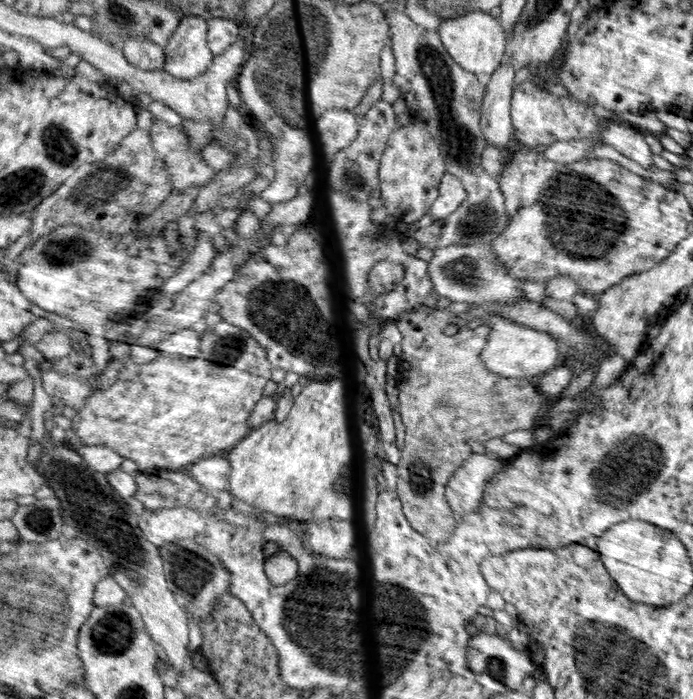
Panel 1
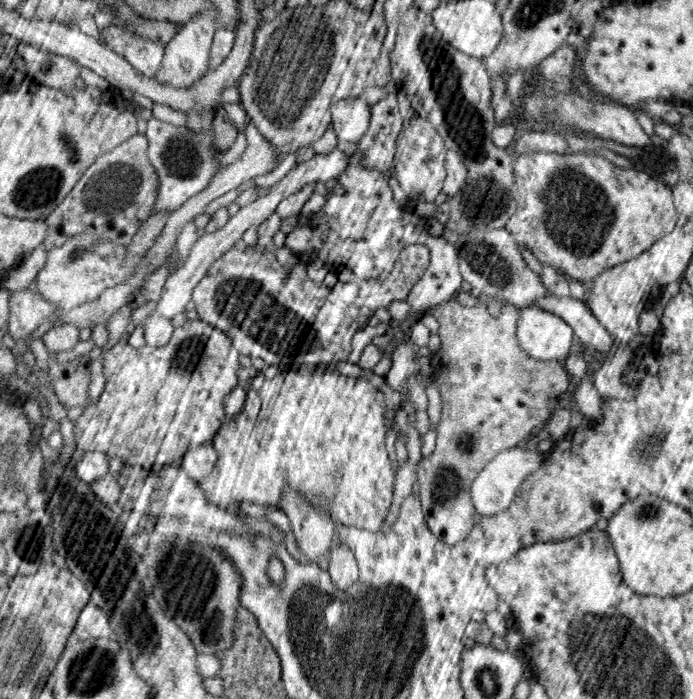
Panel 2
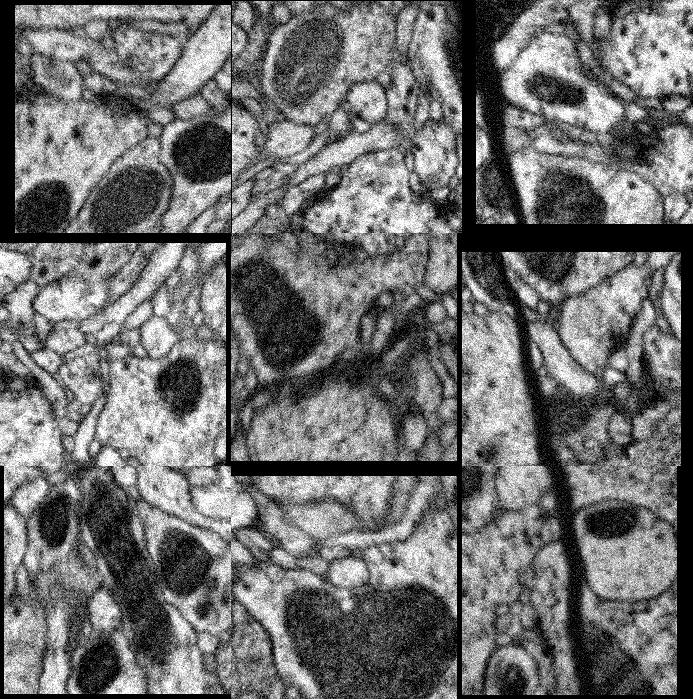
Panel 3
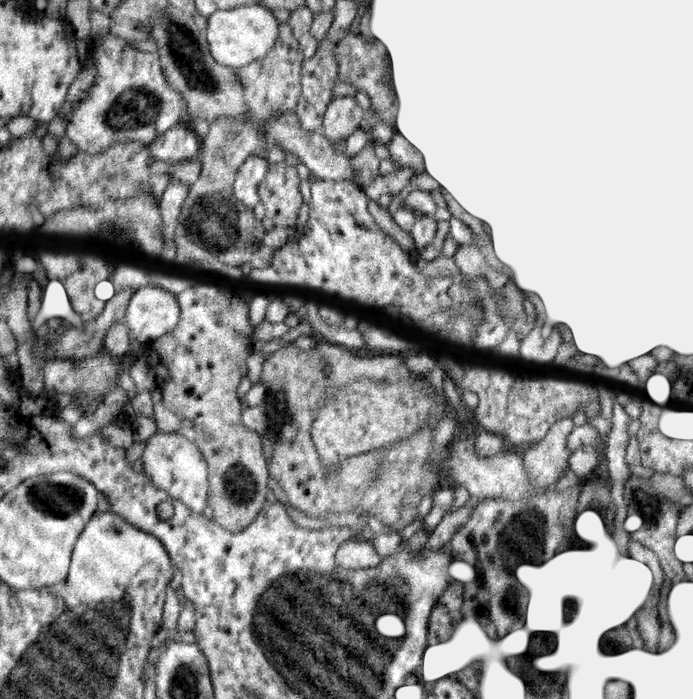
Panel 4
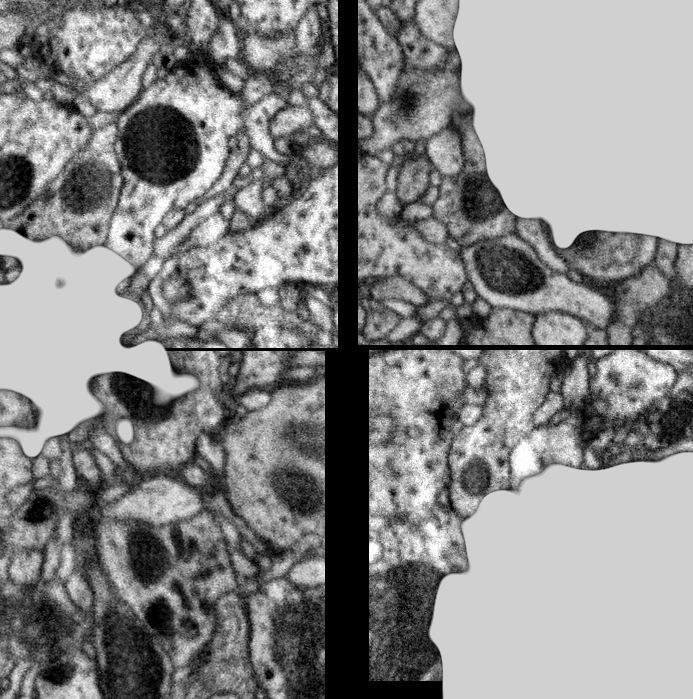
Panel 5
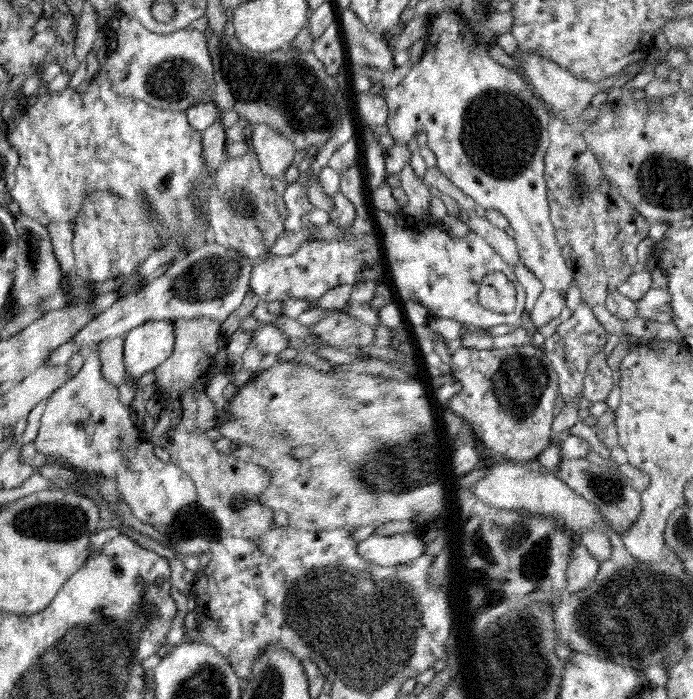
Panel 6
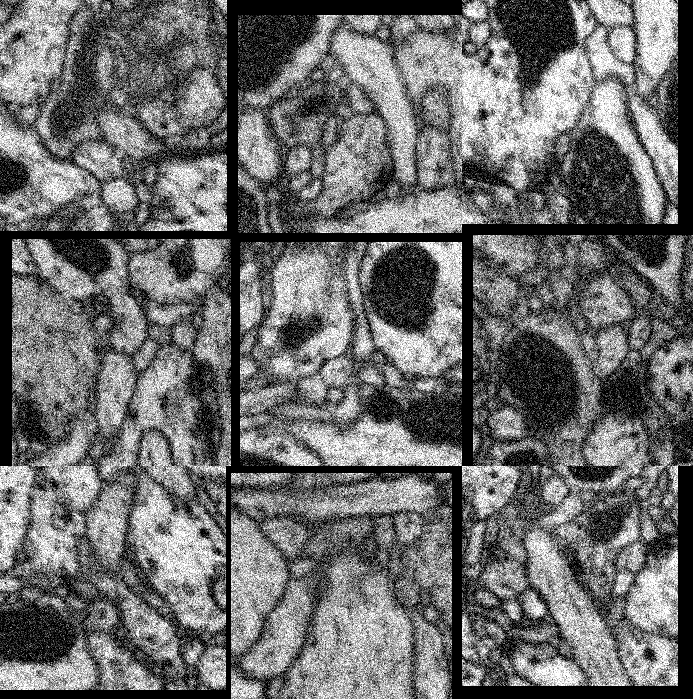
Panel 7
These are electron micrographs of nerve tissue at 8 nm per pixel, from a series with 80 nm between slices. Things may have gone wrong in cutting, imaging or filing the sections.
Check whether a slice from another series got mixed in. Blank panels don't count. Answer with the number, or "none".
7

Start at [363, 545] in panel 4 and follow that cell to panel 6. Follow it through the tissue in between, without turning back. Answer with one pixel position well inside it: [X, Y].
[389, 551]

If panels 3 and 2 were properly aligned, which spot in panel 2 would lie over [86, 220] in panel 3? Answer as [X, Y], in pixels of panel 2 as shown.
[73, 200]

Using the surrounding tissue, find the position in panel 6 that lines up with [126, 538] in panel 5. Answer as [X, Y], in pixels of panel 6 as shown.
[535, 522]

